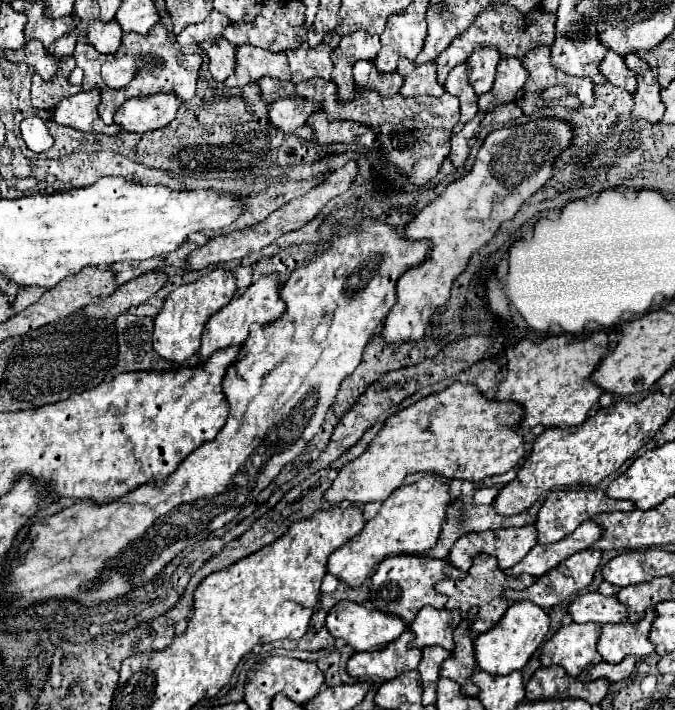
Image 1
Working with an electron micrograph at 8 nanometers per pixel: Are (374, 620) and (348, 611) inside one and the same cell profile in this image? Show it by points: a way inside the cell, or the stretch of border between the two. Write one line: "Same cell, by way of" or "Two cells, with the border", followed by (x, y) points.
Same cell, by way of (359, 619)

